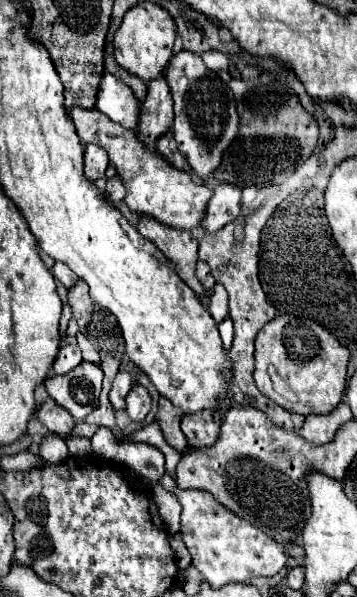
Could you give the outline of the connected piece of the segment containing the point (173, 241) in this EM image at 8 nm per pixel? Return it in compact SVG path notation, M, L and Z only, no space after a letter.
M139 214L137 230L171 260L181 280L185 280L185 284L191 286L191 290L195 290L195 294L203 300L203 304L207 304L209 302L207 292L203 292L203 286L199 284L195 276L195 264L199 260L197 258L197 248L199 248L197 238L189 230L169 228L145 214Z

